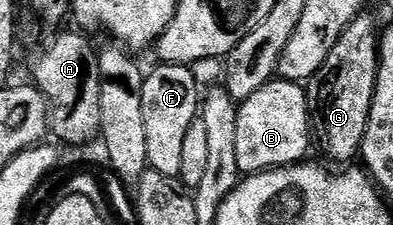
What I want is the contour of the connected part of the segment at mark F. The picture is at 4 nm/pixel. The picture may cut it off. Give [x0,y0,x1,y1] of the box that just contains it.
[143,63,203,177]

